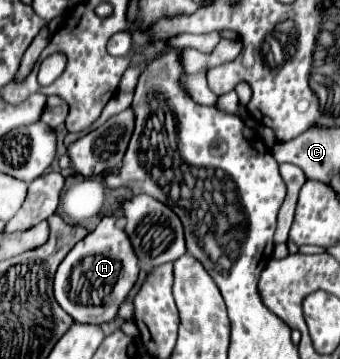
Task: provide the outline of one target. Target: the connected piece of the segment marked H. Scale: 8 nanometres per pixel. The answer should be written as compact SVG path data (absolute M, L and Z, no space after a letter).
M104 217L94 231L78 241L60 263L54 277L54 297L76 323L108 323L138 279L138 259L128 235L116 227L116 217Z

